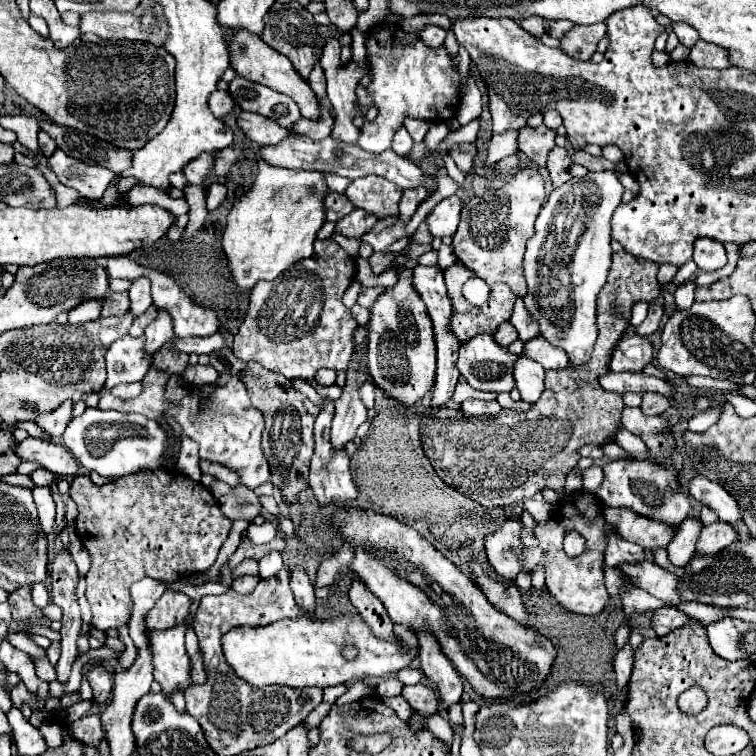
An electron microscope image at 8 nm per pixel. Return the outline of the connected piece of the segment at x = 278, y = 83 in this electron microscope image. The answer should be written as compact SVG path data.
M242 30L234 32L234 40L232 40L232 44L228 48L230 48L232 68L238 72L238 76L242 76L246 80L252 80L252 82L258 82L258 84L264 84L264 86L270 86L272 90L290 96L298 104L300 114L304 118L310 118L310 120L318 120L320 118L318 100L316 100L312 88L296 72L296 68L292 66L292 62L286 56L282 56L280 52L276 52L274 48L270 48L268 44L264 44L258 36L254 36L250 32L242 32Z

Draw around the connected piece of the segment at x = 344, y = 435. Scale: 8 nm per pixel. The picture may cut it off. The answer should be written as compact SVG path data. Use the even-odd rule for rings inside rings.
M352 360L346 374L348 374L348 380L346 380L342 398L336 400L336 414L330 430L330 440L334 450L346 448L346 444L356 438L358 426L366 422L366 406L360 402L358 388L368 380L368 372L366 368L360 370L358 364Z

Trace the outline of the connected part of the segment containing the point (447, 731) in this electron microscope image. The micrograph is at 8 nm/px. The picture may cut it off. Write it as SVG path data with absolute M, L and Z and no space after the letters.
M432 714L426 718L426 724L432 734L436 734L444 744L452 746L452 724L448 720L444 720L440 714Z

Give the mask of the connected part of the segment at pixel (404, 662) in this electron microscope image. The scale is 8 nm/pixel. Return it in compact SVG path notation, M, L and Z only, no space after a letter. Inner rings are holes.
M344 614L334 620L310 620L302 616L294 620L278 620L258 628L238 626L222 636L222 652L234 674L254 688L264 688L270 684L288 688L326 688L360 676L384 676L388 672L398 672L408 668L416 656L416 650L402 642L394 644L378 640L356 614ZM346 644L358 646L358 658L352 662L344 660L342 656L342 648ZM400 648L404 648L408 654L402 654Z

